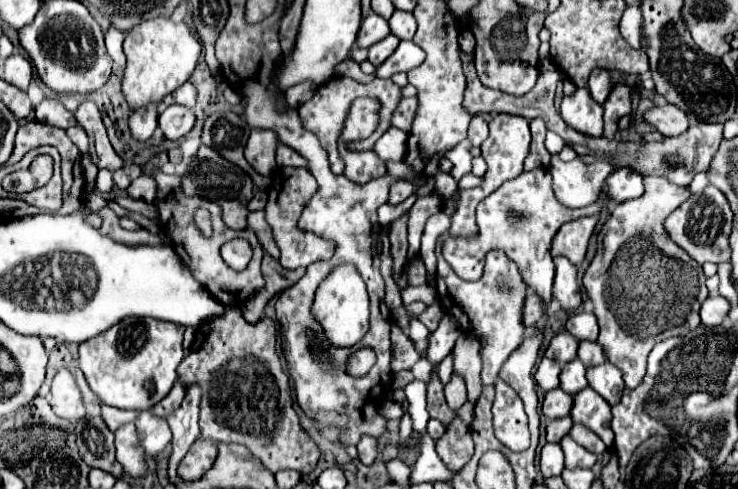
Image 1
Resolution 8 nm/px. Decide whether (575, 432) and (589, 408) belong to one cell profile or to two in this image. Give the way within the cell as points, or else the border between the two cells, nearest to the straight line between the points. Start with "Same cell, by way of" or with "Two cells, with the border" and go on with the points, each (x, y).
Two cells, with the border (574, 423), (581, 423), (594, 430), (594, 433), (597, 433), (598, 437), (602, 438), (608, 449)

